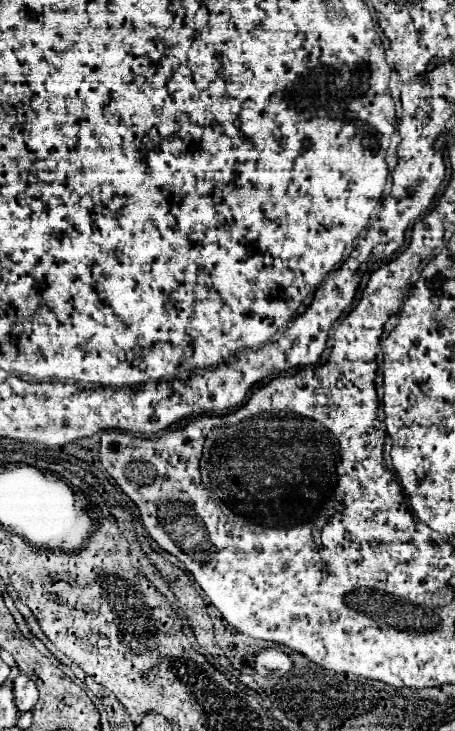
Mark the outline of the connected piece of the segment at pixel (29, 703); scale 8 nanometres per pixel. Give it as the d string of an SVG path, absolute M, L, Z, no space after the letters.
M22 672L14 678L14 700L16 700L16 708L20 714L32 710L38 700L36 684Z

